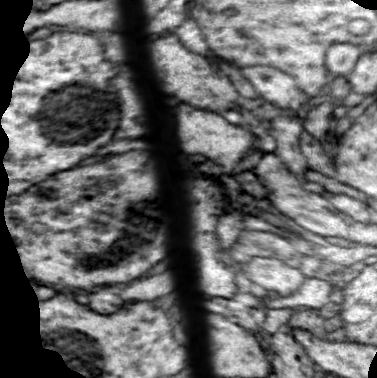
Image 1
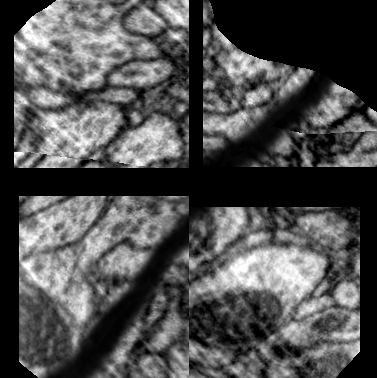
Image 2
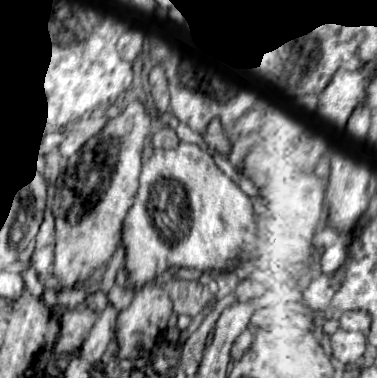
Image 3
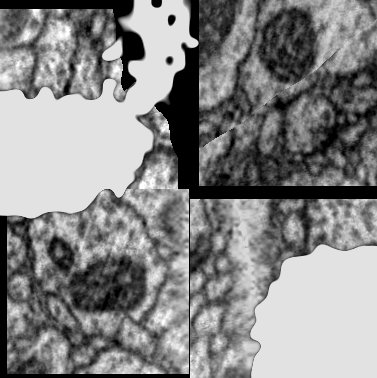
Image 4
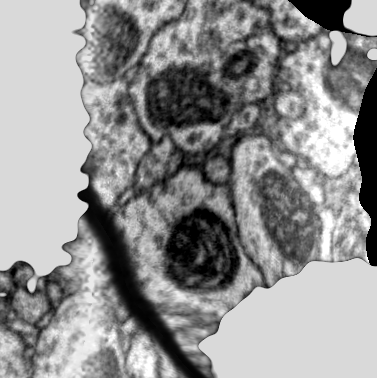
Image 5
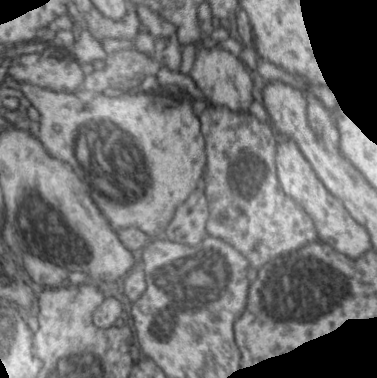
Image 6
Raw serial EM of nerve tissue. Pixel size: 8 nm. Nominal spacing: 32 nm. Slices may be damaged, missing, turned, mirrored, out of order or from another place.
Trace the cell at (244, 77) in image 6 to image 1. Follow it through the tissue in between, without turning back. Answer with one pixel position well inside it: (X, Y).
(199, 131)

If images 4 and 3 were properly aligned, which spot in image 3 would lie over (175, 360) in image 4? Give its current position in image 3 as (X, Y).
(253, 172)

